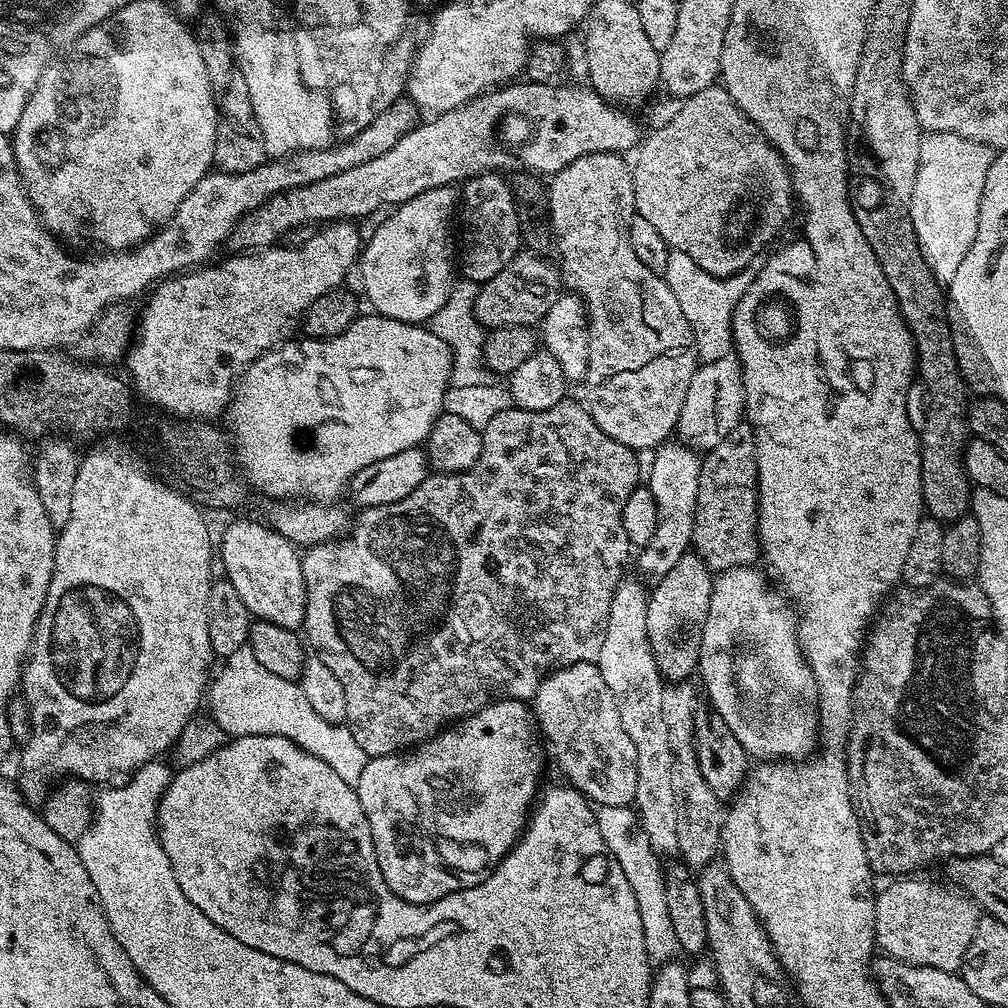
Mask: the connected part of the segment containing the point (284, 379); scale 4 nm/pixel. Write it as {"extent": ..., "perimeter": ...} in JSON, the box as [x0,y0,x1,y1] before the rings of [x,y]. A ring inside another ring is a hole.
{"extent":[226,314,452,502],"perimeter":[[[361,314],[356,321],[342,334],[329,340],[313,340],[311,338],[293,338],[278,344],[269,352],[263,352],[253,364],[249,364],[240,373],[232,393],[232,399],[226,409],[228,428],[234,441],[234,456],[242,469],[249,485],[256,488],[264,496],[272,496],[276,502],[332,502],[336,496],[336,488],[340,488],[351,481],[358,470],[379,462],[382,458],[390,458],[390,454],[398,454],[401,450],[410,450],[423,445],[432,432],[434,422],[444,412],[444,396],[447,394],[452,378],[452,350],[438,334],[432,332],[431,327],[418,324],[398,322],[394,318],[386,318],[379,314]]]}

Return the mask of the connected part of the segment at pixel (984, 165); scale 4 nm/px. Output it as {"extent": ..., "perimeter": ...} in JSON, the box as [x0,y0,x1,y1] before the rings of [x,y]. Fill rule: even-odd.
{"extent":[912,132,996,286],"perimeter":[[[929,132],[923,137],[918,178],[914,182],[912,195],[912,221],[922,258],[926,258],[926,266],[930,266],[934,278],[941,286],[947,286],[954,274],[958,274],[958,266],[962,263],[962,258],[966,258],[966,250],[974,246],[974,234],[978,234],[978,210],[982,206],[982,190],[986,186],[986,174],[990,174],[990,166],[995,157],[996,152],[990,146],[974,142],[970,138],[962,138],[958,134]]]}

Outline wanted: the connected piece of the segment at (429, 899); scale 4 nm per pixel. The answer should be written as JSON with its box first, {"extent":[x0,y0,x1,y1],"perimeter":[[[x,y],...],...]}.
{"extent":[354,700,544,904],"perimeter":[[[493,700],[491,704],[484,705],[481,712],[465,716],[463,720],[443,729],[432,739],[425,740],[423,744],[411,750],[405,750],[394,756],[373,756],[369,759],[366,770],[362,770],[362,778],[358,778],[354,786],[356,798],[362,802],[364,818],[368,822],[371,855],[373,857],[376,855],[376,864],[380,867],[380,876],[384,879],[385,886],[400,899],[400,902],[433,904],[438,898],[446,898],[455,892],[484,883],[484,879],[500,865],[505,854],[520,839],[533,811],[538,789],[541,787],[540,771],[544,768],[544,756],[540,753],[541,741],[539,739],[536,741],[535,736],[538,736],[538,725],[531,707],[525,701]]]}

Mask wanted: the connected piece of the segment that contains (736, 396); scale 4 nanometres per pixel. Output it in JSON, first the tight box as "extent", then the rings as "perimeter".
{"extent":[675,354,745,453],"perimeter":[[[735,354],[726,358],[714,358],[714,362],[703,362],[697,367],[694,378],[690,378],[690,390],[686,390],[686,402],[682,402],[682,414],[676,423],[675,435],[679,443],[688,445],[697,453],[708,452],[734,426],[745,419],[744,371]]]}

